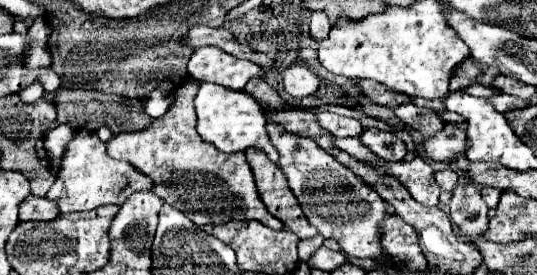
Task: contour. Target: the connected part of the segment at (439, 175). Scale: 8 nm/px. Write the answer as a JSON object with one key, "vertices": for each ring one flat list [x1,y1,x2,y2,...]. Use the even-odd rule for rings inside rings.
{"vertices":[[446,166,446,170,436,172,434,176,436,176,438,186,440,186,442,190,446,190,446,192,452,192,454,186,456,186,456,182,458,182,458,174,456,174,454,170,450,170,450,166]]}

